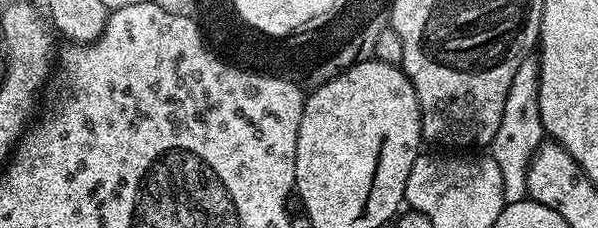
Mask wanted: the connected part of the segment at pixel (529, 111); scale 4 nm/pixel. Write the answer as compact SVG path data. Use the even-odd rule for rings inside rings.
M528 59L517 67L509 95L505 95L505 111L501 115L501 127L489 146L490 156L497 161L504 180L504 199L507 203L522 201L527 197L527 167L532 153L544 140L545 130L539 110L539 66Z

